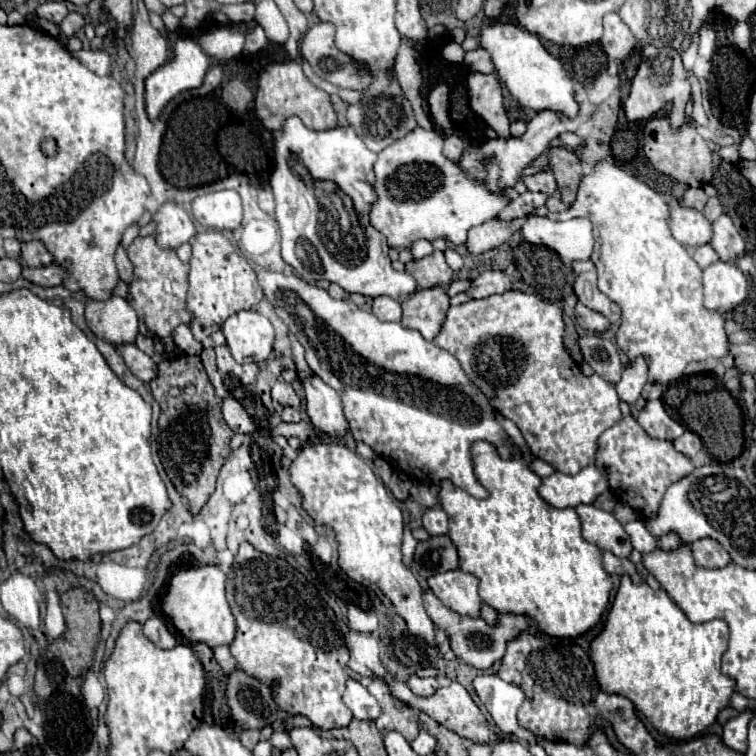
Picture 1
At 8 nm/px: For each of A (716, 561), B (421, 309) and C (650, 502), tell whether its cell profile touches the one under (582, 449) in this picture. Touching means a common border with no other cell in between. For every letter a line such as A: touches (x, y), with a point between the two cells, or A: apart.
A: apart
B: touches (443, 322)
C: touches (601, 434)

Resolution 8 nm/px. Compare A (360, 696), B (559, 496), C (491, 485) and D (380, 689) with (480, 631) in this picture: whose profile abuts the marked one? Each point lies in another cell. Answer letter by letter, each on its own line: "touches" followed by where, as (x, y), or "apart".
A: apart
B: apart
C: touches (518, 614)
D: apart

